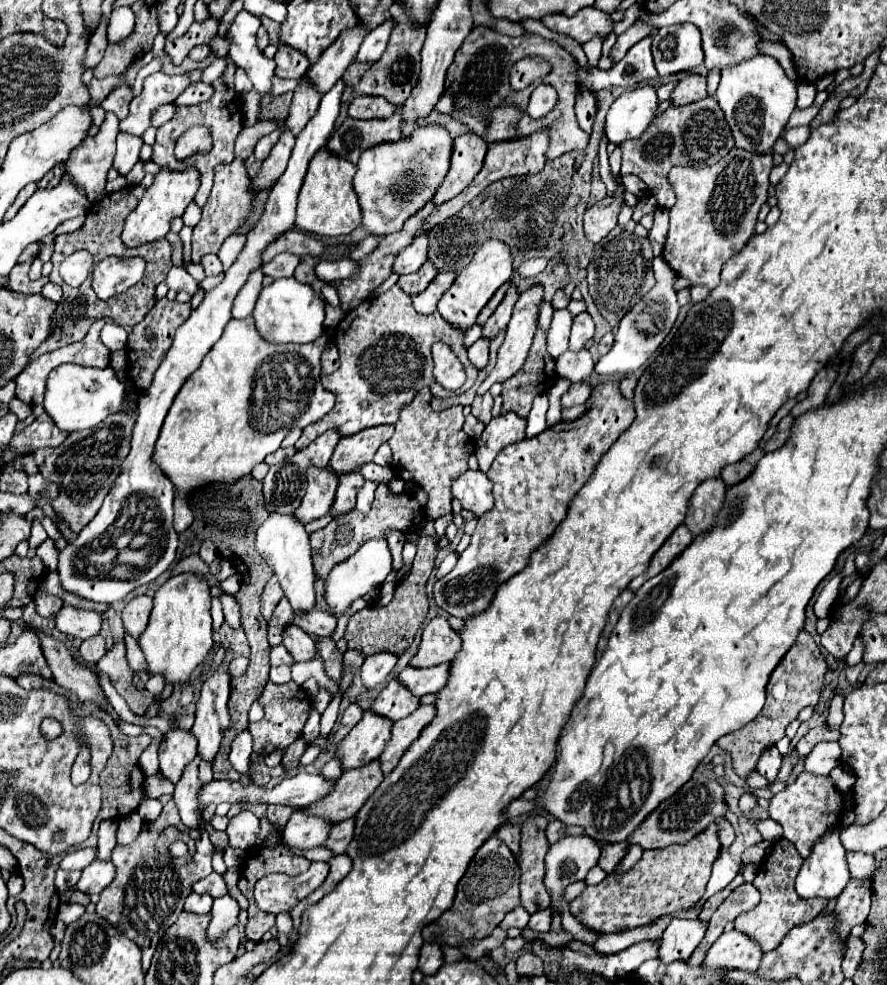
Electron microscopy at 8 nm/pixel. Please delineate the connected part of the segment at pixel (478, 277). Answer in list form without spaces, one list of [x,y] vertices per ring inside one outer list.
[[[487,240],[473,256],[473,260],[469,262],[469,266],[455,278],[453,286],[443,294],[443,298],[437,304],[439,314],[451,322],[453,328],[467,332],[469,328],[473,328],[481,308],[491,300],[491,296],[497,292],[497,288],[505,282],[509,282],[513,274],[513,266],[511,266],[511,252],[509,248],[499,242],[499,240]]]

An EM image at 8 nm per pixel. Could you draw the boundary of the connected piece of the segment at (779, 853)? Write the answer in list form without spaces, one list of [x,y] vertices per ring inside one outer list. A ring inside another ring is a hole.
[[[777,840],[771,846],[771,854],[767,860],[759,866],[759,872],[753,880],[753,886],[761,892],[761,902],[747,914],[741,914],[735,918],[735,930],[751,936],[763,952],[769,952],[771,948],[777,948],[787,936],[787,932],[799,924],[805,924],[807,920],[813,920],[825,906],[827,900],[801,900],[795,892],[795,878],[801,868],[803,860],[797,854],[795,846],[791,846],[789,840]]]

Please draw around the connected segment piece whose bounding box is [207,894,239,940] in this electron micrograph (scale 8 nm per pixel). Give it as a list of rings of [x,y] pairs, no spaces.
[[[225,894],[225,896],[221,896],[221,898],[215,898],[211,914],[213,914],[213,920],[211,920],[209,928],[207,928],[207,936],[209,936],[211,940],[217,940],[217,938],[213,938],[213,930],[221,928],[221,930],[225,932],[225,930],[229,930],[231,926],[237,926],[239,904],[237,904],[229,894]]]

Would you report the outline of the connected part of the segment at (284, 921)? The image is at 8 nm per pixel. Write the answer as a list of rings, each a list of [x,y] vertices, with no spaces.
[[[279,912],[277,914],[277,920],[275,920],[275,928],[279,930],[279,932],[283,932],[283,934],[291,934],[291,930],[293,930],[293,924],[291,924],[291,916],[289,914],[285,914],[285,912]]]

